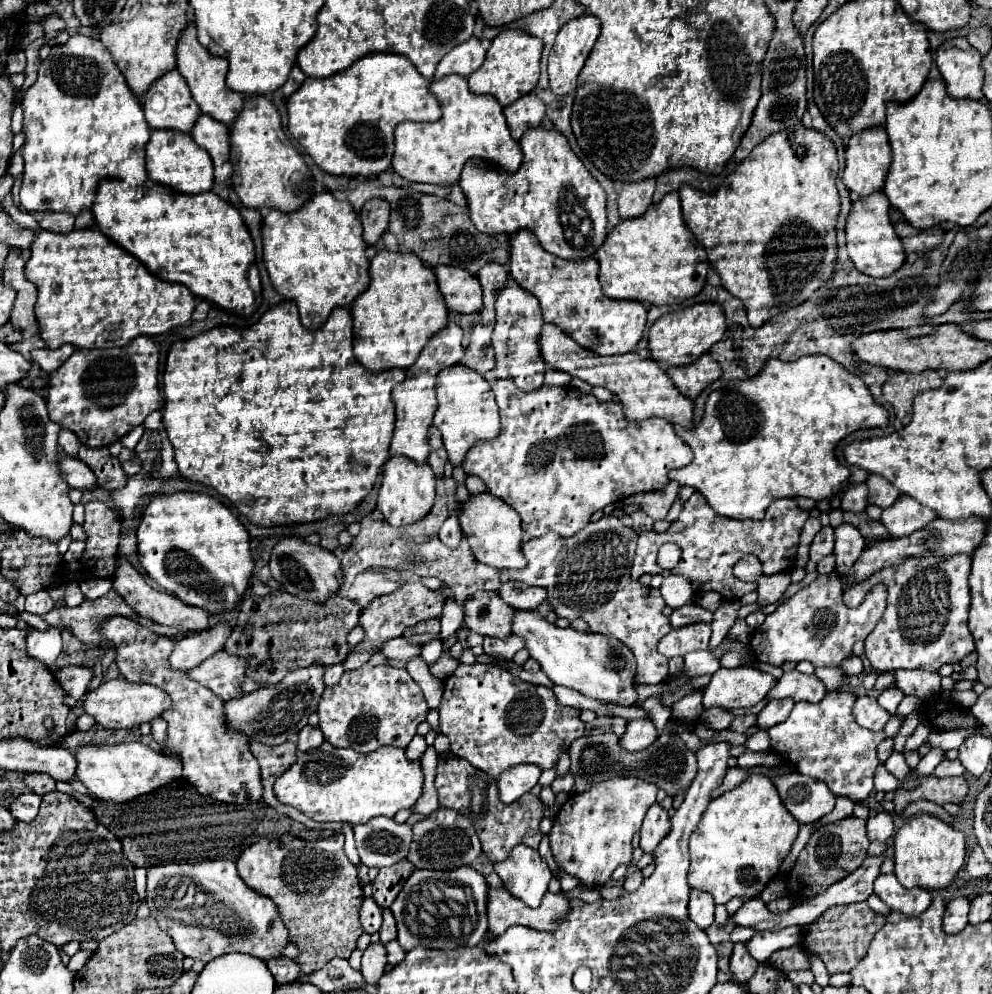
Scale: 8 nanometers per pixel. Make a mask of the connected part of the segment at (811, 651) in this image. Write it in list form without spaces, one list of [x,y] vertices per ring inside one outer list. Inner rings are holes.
[[[820,575],[766,617],[766,621],[752,633],[750,647],[756,659],[762,663],[782,665],[784,661],[810,661],[816,667],[838,667],[846,657],[852,655],[852,645],[856,641],[864,641],[878,625],[884,609],[886,585],[874,585],[874,589],[866,593],[862,605],[850,609],[842,601],[840,575]]]

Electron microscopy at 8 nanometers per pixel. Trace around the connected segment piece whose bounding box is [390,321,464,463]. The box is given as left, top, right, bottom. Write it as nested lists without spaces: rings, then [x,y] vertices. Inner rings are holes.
[[[452,321],[446,323],[444,329],[440,329],[428,339],[416,363],[410,369],[406,369],[406,379],[392,391],[392,399],[396,405],[396,429],[390,443],[390,455],[404,455],[414,459],[416,463],[426,461],[430,453],[426,433],[428,433],[428,427],[432,425],[432,417],[436,409],[436,391],[434,391],[436,375],[440,369],[462,361],[464,357],[462,337],[464,337],[464,329],[458,323],[452,323]]]

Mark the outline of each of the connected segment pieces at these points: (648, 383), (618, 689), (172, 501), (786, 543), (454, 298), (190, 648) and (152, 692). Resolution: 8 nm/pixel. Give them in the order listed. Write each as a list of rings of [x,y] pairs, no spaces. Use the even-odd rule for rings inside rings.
[[[544,323],[540,339],[540,355],[544,363],[552,369],[570,373],[590,385],[600,385],[620,397],[620,403],[626,409],[626,417],[634,421],[642,421],[648,417],[664,417],[674,425],[682,425],[686,429],[692,427],[692,399],[684,397],[666,375],[666,371],[654,359],[642,359],[638,353],[624,353],[624,355],[610,355],[602,357],[590,353],[590,349],[582,349],[572,337],[566,337],[558,329],[558,325]]]
[[[514,611],[512,615],[512,635],[518,635],[526,641],[526,649],[532,659],[536,659],[542,671],[562,687],[570,687],[580,691],[586,697],[598,701],[612,701],[624,707],[636,703],[634,693],[634,655],[626,645],[622,645],[616,637],[600,635],[600,633],[582,633],[572,627],[560,629],[554,623],[546,621],[540,611]]]
[[[178,491],[152,497],[138,525],[138,557],[146,573],[164,591],[176,593],[176,597],[186,605],[202,607],[208,613],[230,611],[244,597],[254,567],[250,553],[250,535],[246,527],[224,503],[196,491]]]
[[[694,493],[682,507],[680,517],[670,525],[666,533],[656,531],[642,531],[638,537],[636,557],[632,565],[632,581],[638,581],[644,573],[662,573],[668,575],[680,575],[690,579],[696,585],[696,593],[704,591],[718,591],[726,601],[738,601],[742,595],[756,591],[756,583],[744,583],[732,575],[732,567],[744,557],[744,555],[756,555],[762,561],[762,573],[774,575],[778,571],[792,569],[796,547],[798,547],[798,535],[802,531],[804,521],[808,519],[808,511],[800,509],[794,499],[780,499],[766,509],[766,517],[762,521],[754,519],[728,519],[710,509],[706,499],[700,493]],[[662,543],[676,543],[682,549],[682,561],[674,569],[662,569],[656,563],[658,547]],[[688,563],[694,563],[694,569],[688,569]],[[682,565],[686,569],[682,569]]]
[[[444,265],[436,267],[434,273],[450,311],[464,315],[482,311],[482,285],[478,285],[478,279],[472,273]]]
[[[218,623],[210,629],[202,629],[202,633],[188,633],[178,641],[174,653],[170,655],[172,669],[190,671],[198,667],[204,659],[224,649],[224,643],[230,633],[232,629],[228,627],[228,623]]]
[[[112,679],[102,683],[98,689],[92,689],[84,695],[84,713],[92,715],[96,725],[104,727],[104,729],[128,729],[140,723],[148,723],[154,717],[162,715],[162,711],[170,709],[172,699],[168,697],[166,691],[158,689],[156,685],[148,685],[148,683],[130,683],[126,679]]]

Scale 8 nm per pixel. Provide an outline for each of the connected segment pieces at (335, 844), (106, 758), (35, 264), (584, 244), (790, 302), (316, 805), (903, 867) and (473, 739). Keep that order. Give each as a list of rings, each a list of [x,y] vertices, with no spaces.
[[[290,833],[280,835],[278,839],[262,837],[258,843],[244,849],[244,853],[236,861],[238,873],[248,887],[270,897],[282,913],[286,927],[290,929],[292,941],[298,945],[300,955],[298,963],[302,965],[302,975],[308,975],[320,967],[324,967],[332,957],[350,957],[356,949],[356,939],[362,933],[358,923],[358,909],[362,905],[364,893],[360,879],[356,877],[356,867],[344,855],[344,835],[336,833],[328,839],[320,841],[304,841],[292,837]]]
[[[114,743],[114,745],[82,745],[74,751],[78,761],[76,777],[82,781],[96,799],[124,803],[138,795],[156,791],[158,787],[178,779],[182,775],[182,763],[178,757],[168,757],[164,753],[152,751],[144,743]]]
[[[12,195],[2,201],[2,207],[18,225],[34,229],[26,277],[38,287],[36,319],[40,337],[50,349],[58,349],[64,343],[78,349],[124,347],[138,335],[160,335],[192,323],[196,299],[190,289],[156,279],[140,261],[104,237],[96,227],[54,233],[42,229],[28,211],[18,209]]]
[[[552,127],[528,129],[520,139],[520,147],[524,159],[520,169],[514,173],[508,173],[502,167],[486,165],[482,161],[468,161],[464,165],[458,183],[468,199],[470,217],[476,229],[488,235],[498,235],[498,233],[512,235],[520,229],[530,229],[548,253],[554,253],[562,259],[594,257],[598,245],[602,245],[606,237],[606,193],[600,187],[600,183],[576,157],[570,143],[562,133],[558,133],[558,129]]]
[[[798,123],[794,129],[772,133],[772,137],[760,141],[714,193],[690,189],[690,185],[682,185],[678,191],[686,227],[706,249],[708,261],[718,271],[722,287],[742,299],[752,327],[800,305],[832,277],[836,259],[836,217],[840,213],[840,195],[834,183],[836,173],[836,147],[828,135]]]
[[[324,741],[320,747],[298,755],[296,763],[276,779],[274,793],[282,803],[304,811],[314,821],[358,825],[378,815],[394,817],[402,809],[412,809],[422,795],[422,785],[422,763],[408,759],[404,749],[380,747],[372,753],[356,753]]]
[[[922,813],[908,819],[894,835],[894,875],[904,887],[924,887],[924,889],[946,889],[960,867],[964,865],[966,845],[964,835],[944,823],[942,819]]]
[[[460,665],[444,681],[444,697],[438,707],[440,733],[450,739],[450,751],[490,777],[502,775],[520,763],[534,763],[550,769],[558,763],[560,747],[584,735],[580,711],[560,707],[552,689],[526,683],[498,665]]]

